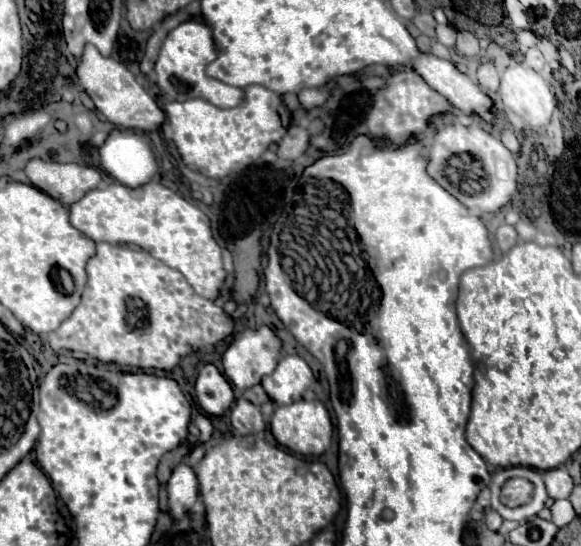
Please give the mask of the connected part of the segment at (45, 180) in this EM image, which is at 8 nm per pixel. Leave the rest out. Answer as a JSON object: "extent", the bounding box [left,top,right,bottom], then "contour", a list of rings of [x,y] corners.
{"extent":[23,159,101,207],"contour":[[[31,159],[23,171],[37,189],[51,195],[65,207],[79,201],[89,189],[101,183],[99,171],[79,163],[55,163]]]}

